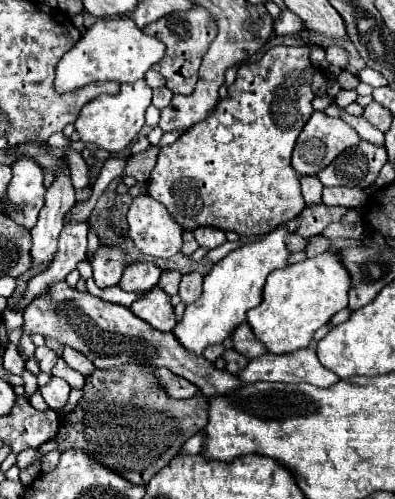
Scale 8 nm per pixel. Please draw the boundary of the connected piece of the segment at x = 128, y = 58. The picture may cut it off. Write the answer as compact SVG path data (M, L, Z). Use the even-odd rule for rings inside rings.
M129 17L99 19L85 31L77 45L69 53L65 53L57 63L55 89L59 93L71 93L97 81L117 81L117 83L139 81L155 63L161 61L163 55L165 45L159 39L145 35L135 25L133 19Z

